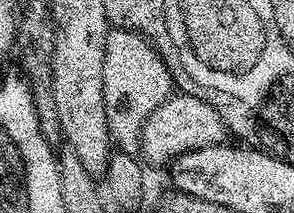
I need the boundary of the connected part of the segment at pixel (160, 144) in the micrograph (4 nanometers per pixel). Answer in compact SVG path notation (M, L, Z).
M175 94L152 114L147 125L144 126L141 156L148 165L167 166L172 163L173 158L181 157L198 148L207 148L211 144L226 141L227 136L229 136L228 126L212 104L206 104L196 96Z

